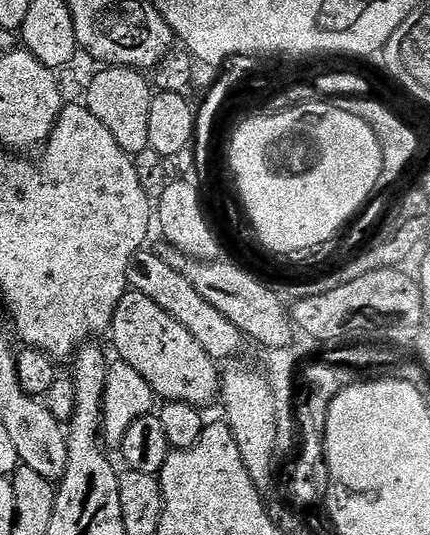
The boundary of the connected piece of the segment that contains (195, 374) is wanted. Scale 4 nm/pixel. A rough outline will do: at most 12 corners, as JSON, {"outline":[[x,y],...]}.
{"outline":[[151,294],[122,296],[110,339],[157,399],[207,407],[222,370]]}

